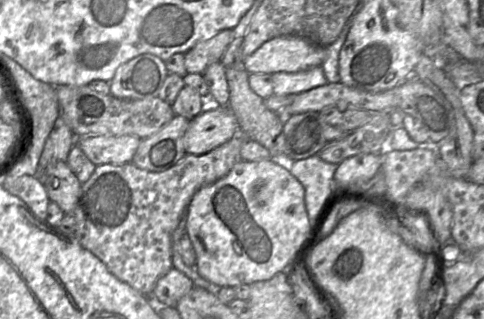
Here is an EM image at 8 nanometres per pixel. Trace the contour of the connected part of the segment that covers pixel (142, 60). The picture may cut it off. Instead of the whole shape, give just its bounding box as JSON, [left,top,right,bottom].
[110,54,168,99]

